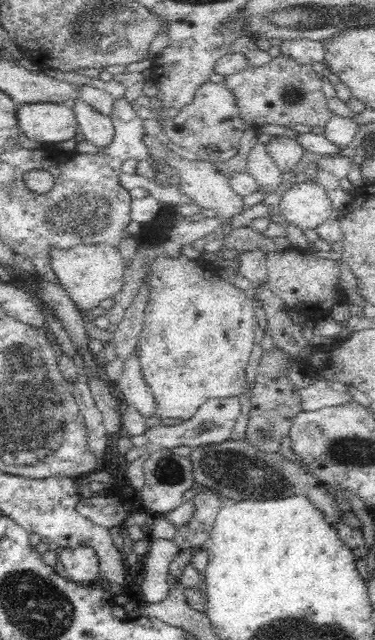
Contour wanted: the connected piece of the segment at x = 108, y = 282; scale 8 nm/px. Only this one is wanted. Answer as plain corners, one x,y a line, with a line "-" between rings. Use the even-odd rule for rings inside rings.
80,244
66,251
50,249
50,262
60,285
80,311
100,307
100,302
113,299
124,284
125,263
119,249
111,245

